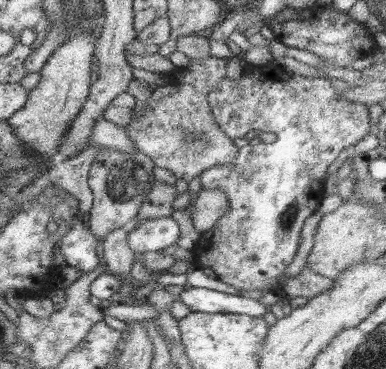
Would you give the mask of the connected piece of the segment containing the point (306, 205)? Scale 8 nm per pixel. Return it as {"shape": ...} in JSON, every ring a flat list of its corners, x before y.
{"shape":[[271,63,265,67,247,65,244,64,244,71,242,76,241,85,236,81,224,78,224,82,220,82,210,91,208,100,211,106,212,114,215,116,215,121,219,124,222,132,225,132,232,139,235,137,244,137,250,130,262,130,266,132,274,132,276,134,276,140,272,143,261,142,259,144,249,145,246,147,240,147,237,157,228,164,221,164,207,168,202,172,200,180,203,187,206,188,219,188,224,191,226,198,228,198,228,211,218,218,216,224,210,228,210,230,204,232,200,238,200,250,204,252,204,268,203,272,209,278,220,280,227,286,234,287,236,289,245,290,266,290,268,293,284,294,284,283,289,280,289,276,286,276,286,267,294,261,296,253,299,248,299,240,301,240,301,231,304,226,305,220,312,214,317,212,318,206,321,204,321,200,324,198,323,186,327,178,326,170,328,166,338,158,338,154,344,150,355,146,360,140,367,136,370,130,370,122,368,116,369,107,366,105,358,104,356,102,350,102,345,98,338,98,338,90,340,85,322,77,305,77,296,74,287,73,282,70,278,64]]}

